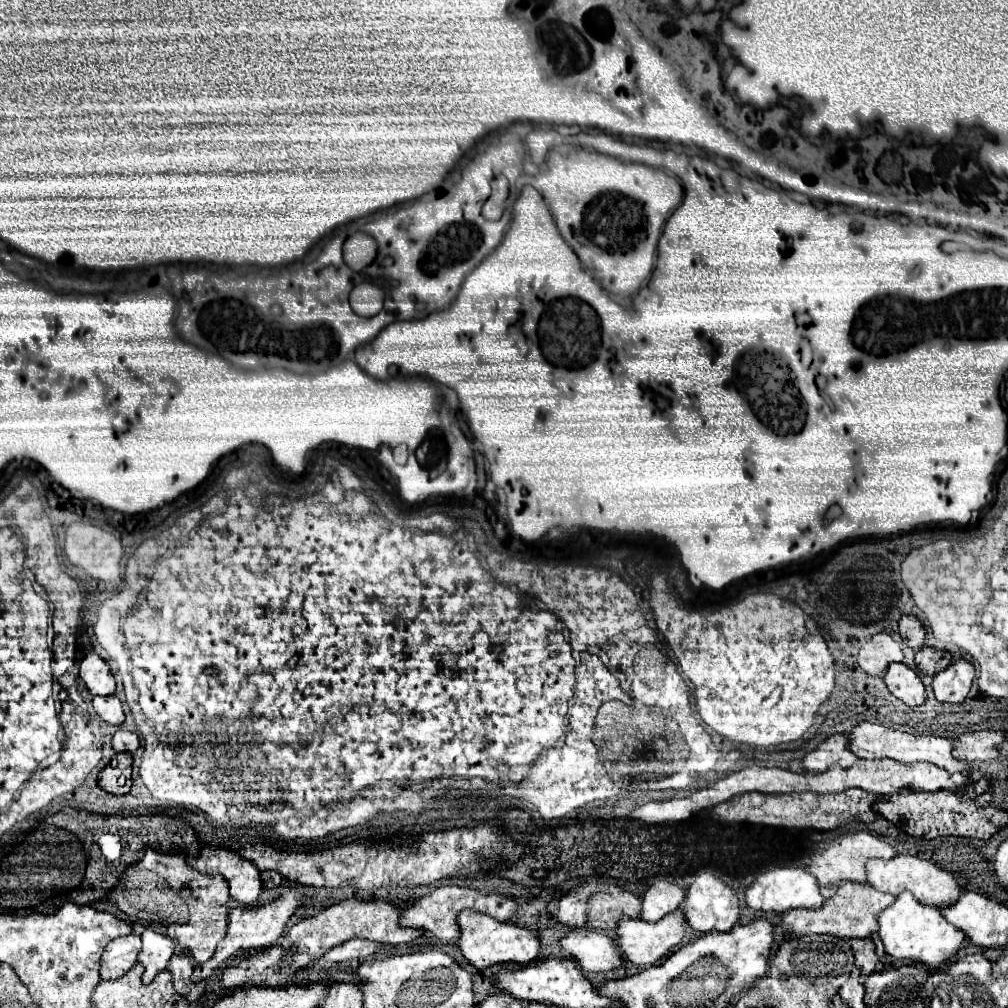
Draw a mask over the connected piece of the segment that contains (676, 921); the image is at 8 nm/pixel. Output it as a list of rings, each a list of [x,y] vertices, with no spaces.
[[[672,911],[666,917],[662,917],[658,923],[646,923],[642,919],[626,919],[622,917],[618,921],[618,929],[616,929],[616,939],[620,943],[622,953],[634,963],[634,965],[642,965],[642,967],[650,967],[650,965],[658,965],[662,963],[670,949],[680,945],[684,939],[688,923],[684,921],[684,915],[680,911]]]

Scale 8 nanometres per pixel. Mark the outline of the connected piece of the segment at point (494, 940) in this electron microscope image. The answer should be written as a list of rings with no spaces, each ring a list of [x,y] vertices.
[[[464,909],[458,915],[458,923],[462,929],[462,935],[458,939],[458,947],[462,949],[464,959],[474,965],[476,969],[488,969],[496,963],[520,963],[526,965],[534,961],[540,953],[540,939],[536,931],[518,927],[514,923],[500,923],[494,917],[480,913],[476,909]]]

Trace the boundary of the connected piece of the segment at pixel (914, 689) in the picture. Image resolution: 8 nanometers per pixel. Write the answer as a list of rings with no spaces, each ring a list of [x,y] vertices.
[[[904,663],[888,665],[884,681],[886,681],[890,693],[910,707],[922,705],[924,699],[926,699],[926,691],[924,691],[920,677]]]

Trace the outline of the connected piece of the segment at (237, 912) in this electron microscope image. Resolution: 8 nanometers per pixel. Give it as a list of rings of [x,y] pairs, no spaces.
[[[284,893],[280,899],[268,903],[268,905],[258,905],[258,907],[236,907],[236,909],[230,909],[228,913],[228,931],[224,935],[224,939],[220,941],[216,953],[212,955],[212,959],[206,963],[206,965],[196,965],[194,973],[192,973],[192,983],[202,983],[202,981],[208,981],[216,967],[220,967],[224,961],[230,963],[232,957],[242,957],[242,955],[248,955],[248,953],[258,953],[266,947],[272,947],[276,945],[276,941],[280,939],[282,931],[284,931],[284,925],[286,921],[290,919],[290,915],[302,905],[306,903],[306,897],[300,895],[300,893]]]

